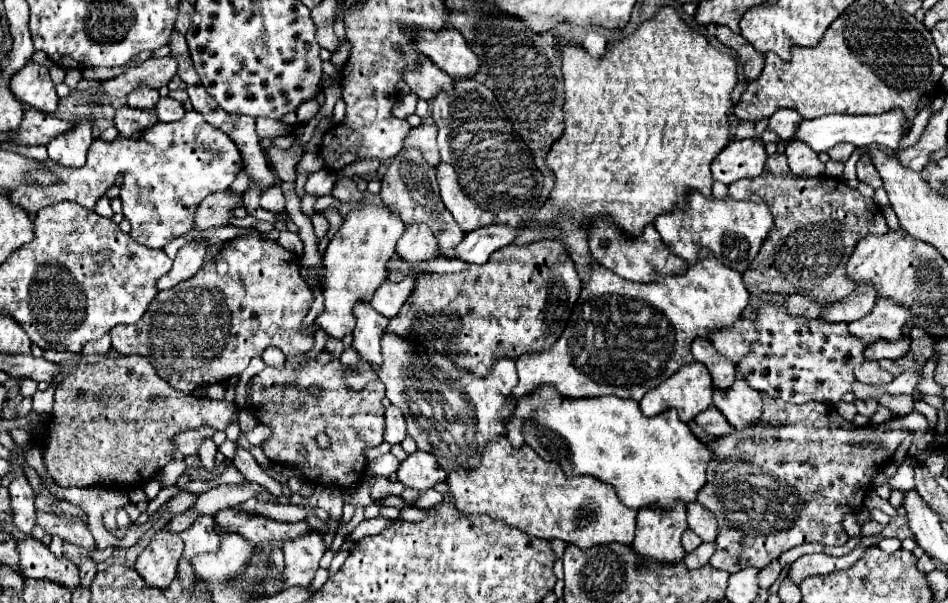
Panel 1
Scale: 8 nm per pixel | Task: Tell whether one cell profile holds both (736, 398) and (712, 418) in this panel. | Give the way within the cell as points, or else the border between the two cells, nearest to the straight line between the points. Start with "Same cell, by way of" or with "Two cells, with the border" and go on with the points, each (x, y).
Two cells, with the border (713, 405), (724, 414), (725, 419), (735, 428), (735, 431)

